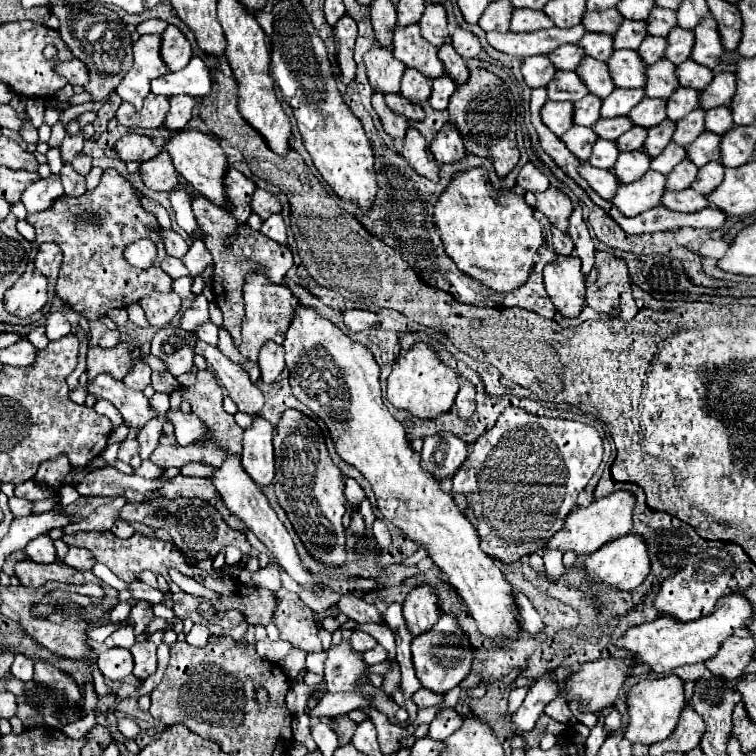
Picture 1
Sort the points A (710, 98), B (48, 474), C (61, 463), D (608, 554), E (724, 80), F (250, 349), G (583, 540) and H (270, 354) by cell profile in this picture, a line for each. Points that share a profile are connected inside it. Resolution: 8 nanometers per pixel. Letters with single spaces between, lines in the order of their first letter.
A E
B C
D
F
G
H

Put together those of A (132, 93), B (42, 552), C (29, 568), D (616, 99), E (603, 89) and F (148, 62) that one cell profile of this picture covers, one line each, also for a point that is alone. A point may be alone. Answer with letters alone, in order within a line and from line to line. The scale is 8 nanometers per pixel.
A F
B
C
D
E

